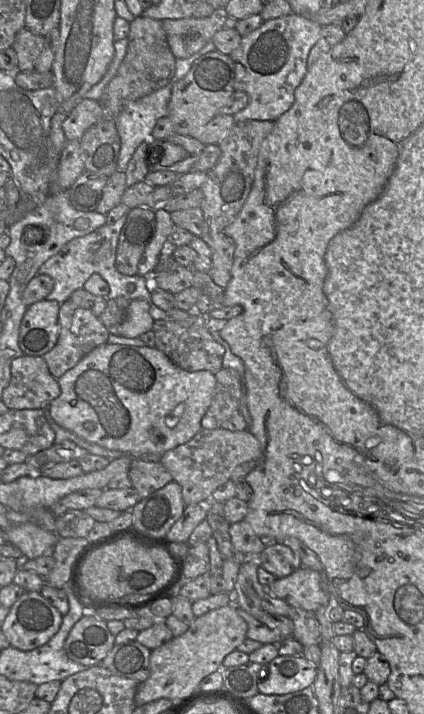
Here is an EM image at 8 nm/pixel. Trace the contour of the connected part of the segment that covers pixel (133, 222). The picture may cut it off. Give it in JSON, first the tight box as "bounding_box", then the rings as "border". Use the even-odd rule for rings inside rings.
{"bounding_box":[116,206,157,276],"border":[[[138,206],[129,209],[120,233],[116,267],[126,276],[138,274],[139,264],[157,230],[156,209]]]}

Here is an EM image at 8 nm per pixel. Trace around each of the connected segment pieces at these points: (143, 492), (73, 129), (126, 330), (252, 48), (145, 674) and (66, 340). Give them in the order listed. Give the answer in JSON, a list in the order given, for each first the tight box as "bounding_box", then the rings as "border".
[{"bounding_box":[127,459,173,500],"border":[[[132,459],[127,475],[139,495],[139,500],[173,481],[172,475],[161,462],[143,462],[138,459]]]},{"bounding_box":[63,99,104,140],"border":[[[83,99],[63,122],[67,140],[81,140],[85,132],[103,117],[104,109],[100,101]]]},{"bounding_box":[117,299,154,338],"border":[[[132,299],[122,323],[117,327],[117,336],[138,338],[152,331],[154,319],[150,314],[150,304],[142,299]]]},{"bounding_box":[230,13,322,122],"border":[[[290,13],[288,15],[284,15],[278,18],[266,20],[262,23],[262,25],[256,30],[250,32],[249,34],[242,36],[239,47],[230,54],[231,59],[235,65],[235,75],[234,75],[234,87],[235,91],[243,91],[247,93],[249,96],[249,104],[241,111],[237,112],[234,115],[236,121],[246,121],[246,120],[268,120],[275,122],[284,112],[286,112],[294,102],[294,91],[298,87],[298,85],[303,80],[307,70],[307,57],[313,45],[319,40],[320,32],[322,26],[314,21],[309,16],[297,15],[295,13]]]},{"bounding_box":[98,641,151,684],"border":[[[129,641],[115,644],[98,665],[140,684],[150,676],[150,654],[151,650],[141,643]]]},{"bounding_box":[43,299,110,378],"border":[[[71,299],[61,303],[59,310],[60,335],[55,347],[43,357],[55,378],[60,378],[68,370],[76,366],[93,349],[108,343],[110,332],[101,320],[91,311],[80,308]]]}]

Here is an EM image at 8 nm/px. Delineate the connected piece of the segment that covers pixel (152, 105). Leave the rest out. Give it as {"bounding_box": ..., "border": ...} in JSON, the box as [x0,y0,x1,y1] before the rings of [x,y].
{"bounding_box":[116,41,216,171],"border":[[[210,41],[203,48],[201,48],[197,53],[191,55],[190,57],[184,58],[184,59],[176,59],[175,73],[171,81],[166,86],[160,89],[157,89],[154,92],[142,98],[130,101],[124,105],[116,120],[116,126],[121,140],[121,149],[120,149],[120,156],[119,156],[117,171],[126,170],[137,147],[142,142],[148,141],[151,139],[152,131],[157,121],[161,117],[167,116],[169,114],[168,104],[170,101],[173,84],[179,81],[189,71],[191,65],[196,59],[214,50],[216,50],[216,47],[214,43]]]}

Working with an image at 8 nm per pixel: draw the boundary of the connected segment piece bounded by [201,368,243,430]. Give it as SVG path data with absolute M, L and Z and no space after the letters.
M222 368L214 375L216 378L214 396L201 420L201 428L206 430L220 428L224 421L239 412L243 388L239 374L233 369Z

